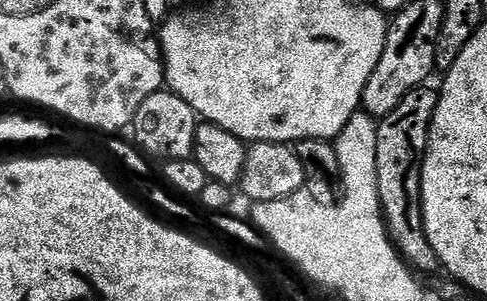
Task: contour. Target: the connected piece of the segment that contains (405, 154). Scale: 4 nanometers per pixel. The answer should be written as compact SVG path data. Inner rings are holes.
M420 88L409 92L389 116L379 122L377 132L377 188L379 206L387 223L387 233L400 258L416 275L440 273L441 267L429 236L423 231L423 197L421 196L421 172L429 140L429 128L433 112L437 108L438 93L434 89Z

